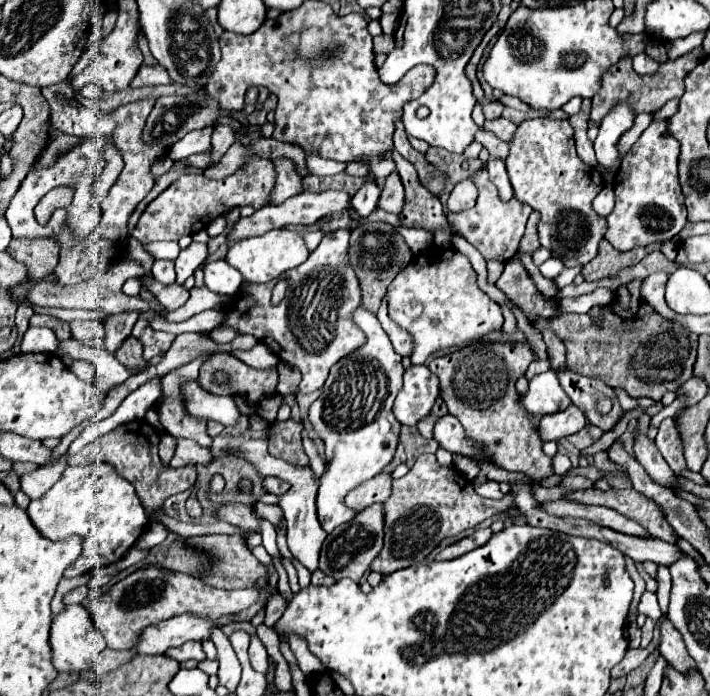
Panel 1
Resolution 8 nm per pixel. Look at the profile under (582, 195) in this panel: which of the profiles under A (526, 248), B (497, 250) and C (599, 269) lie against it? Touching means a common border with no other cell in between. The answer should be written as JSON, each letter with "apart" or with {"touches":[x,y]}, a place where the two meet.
{"A":{"touches":[537,227]},"B":{"touches":[523,202]},"C":{"touches":[596,253]}}

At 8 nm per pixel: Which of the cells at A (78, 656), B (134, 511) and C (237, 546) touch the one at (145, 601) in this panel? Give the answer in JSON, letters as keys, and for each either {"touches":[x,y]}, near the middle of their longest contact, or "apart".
{"A":{"touches":[95,626]},"B":"apart","C":{"touches":[224,588]}}

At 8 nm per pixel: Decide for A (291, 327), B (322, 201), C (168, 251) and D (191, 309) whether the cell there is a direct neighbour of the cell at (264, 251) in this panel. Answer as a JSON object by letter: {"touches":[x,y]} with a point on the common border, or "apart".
{"A":{"touches":[297,265]},"B":{"touches":[257,235]},"C":"apart","D":"apart"}

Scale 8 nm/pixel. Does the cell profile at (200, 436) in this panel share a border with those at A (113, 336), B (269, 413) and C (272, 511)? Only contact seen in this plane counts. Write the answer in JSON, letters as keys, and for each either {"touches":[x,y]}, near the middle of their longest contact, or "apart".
{"A":"apart","B":"apart","C":"apart"}

